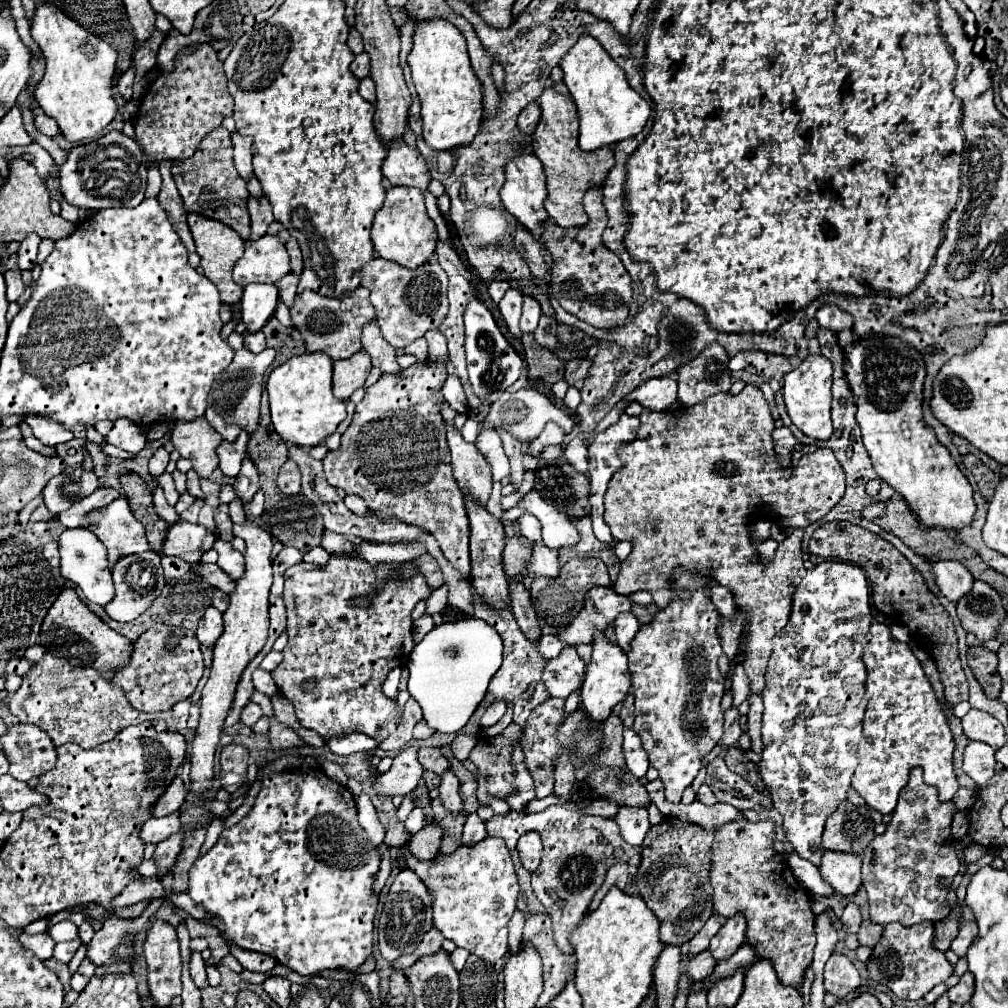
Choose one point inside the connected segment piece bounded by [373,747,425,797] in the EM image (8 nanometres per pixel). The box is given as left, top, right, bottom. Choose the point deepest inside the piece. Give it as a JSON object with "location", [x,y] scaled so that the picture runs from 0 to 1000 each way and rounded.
{"location":[403,767]}

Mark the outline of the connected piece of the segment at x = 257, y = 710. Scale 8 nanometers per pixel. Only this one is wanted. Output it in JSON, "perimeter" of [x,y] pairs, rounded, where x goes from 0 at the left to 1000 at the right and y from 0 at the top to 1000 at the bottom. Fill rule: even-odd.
{"perimeter":[[[247,697],[247,701],[243,701],[243,705],[239,709],[239,715],[243,717],[243,721],[251,721],[259,711],[261,711],[259,701],[253,699],[253,697]]]}

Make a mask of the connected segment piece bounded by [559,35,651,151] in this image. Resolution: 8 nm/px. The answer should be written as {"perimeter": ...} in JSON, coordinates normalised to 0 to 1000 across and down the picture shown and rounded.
{"perimeter":[[[576,35],[566,51],[563,51],[563,55],[557,59],[555,66],[561,72],[559,82],[563,84],[574,112],[574,144],[578,150],[590,150],[598,144],[614,142],[638,130],[646,114],[646,106],[634,92],[626,88],[618,68],[606,59],[592,39],[586,35]]]}

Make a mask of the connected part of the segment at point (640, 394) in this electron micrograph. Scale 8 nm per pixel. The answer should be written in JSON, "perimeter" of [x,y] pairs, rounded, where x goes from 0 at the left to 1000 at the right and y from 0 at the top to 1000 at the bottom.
{"perimeter":[[[654,374],[654,376],[644,376],[636,380],[628,390],[620,392],[612,400],[612,404],[596,420],[596,426],[602,426],[604,422],[608,422],[616,414],[620,404],[628,398],[634,398],[638,404],[648,406],[648,408],[660,408],[672,398],[672,378],[666,374]]]}

